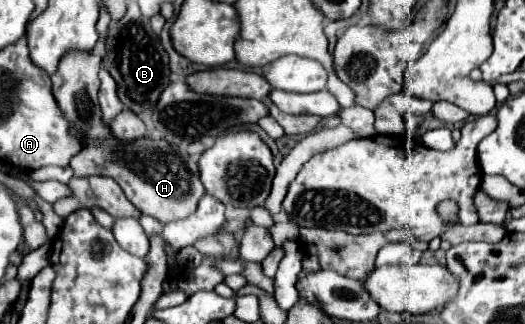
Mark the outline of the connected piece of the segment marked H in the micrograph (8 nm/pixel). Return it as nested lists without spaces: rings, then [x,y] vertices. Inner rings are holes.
[[[71,53],[71,57],[63,57],[59,73],[51,77],[53,97],[57,99],[63,117],[69,121],[69,131],[81,141],[81,151],[71,157],[69,165],[79,177],[107,175],[115,179],[127,199],[141,213],[147,213],[163,223],[189,217],[205,191],[199,179],[197,157],[191,157],[187,149],[171,145],[165,139],[139,137],[135,141],[119,141],[101,119],[101,107],[97,101],[99,67],[101,57],[93,53]]]

